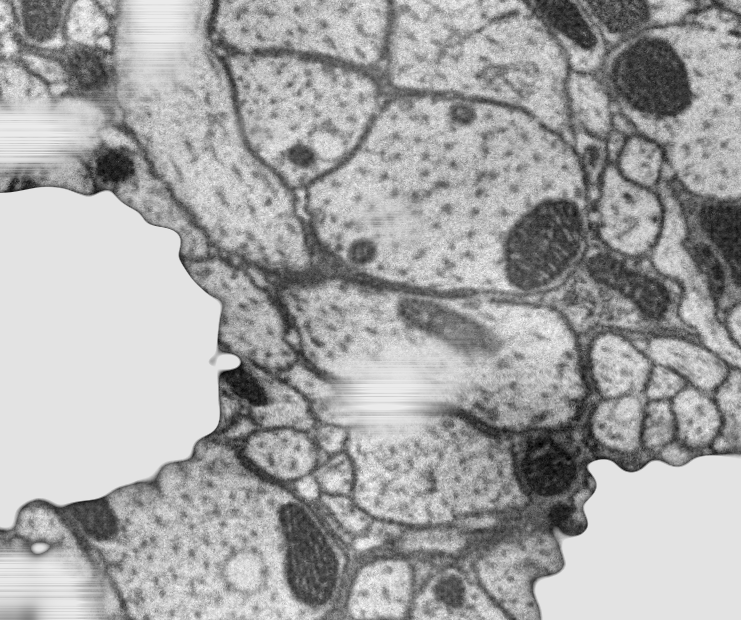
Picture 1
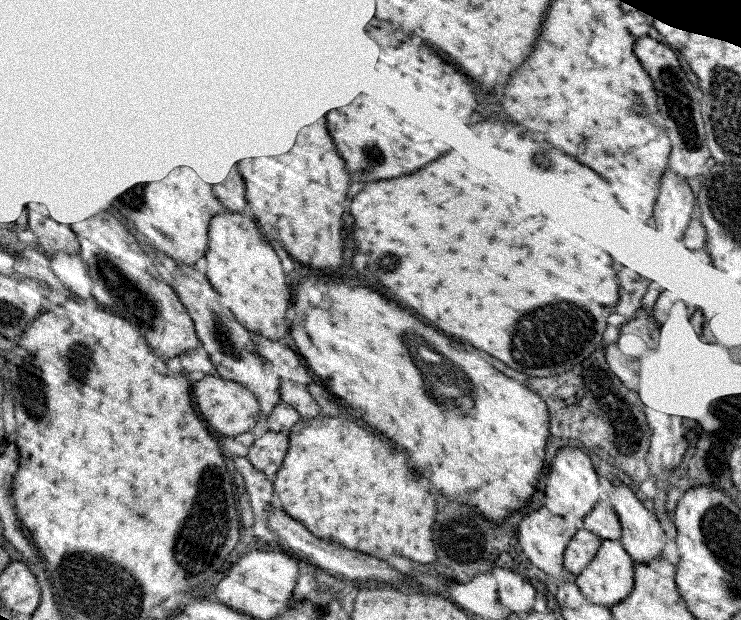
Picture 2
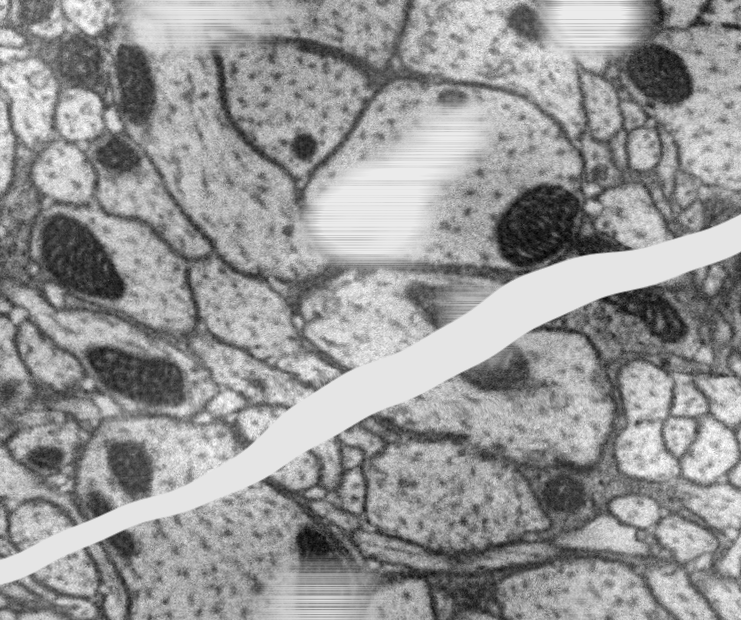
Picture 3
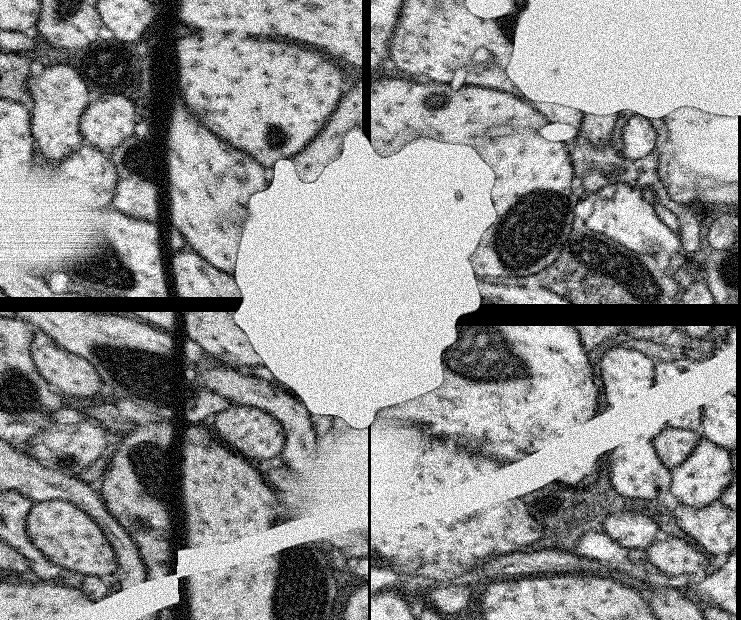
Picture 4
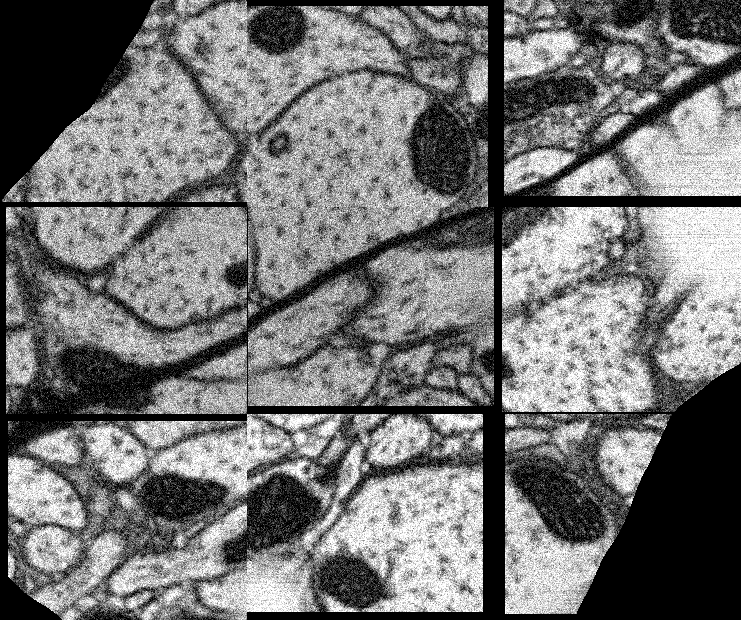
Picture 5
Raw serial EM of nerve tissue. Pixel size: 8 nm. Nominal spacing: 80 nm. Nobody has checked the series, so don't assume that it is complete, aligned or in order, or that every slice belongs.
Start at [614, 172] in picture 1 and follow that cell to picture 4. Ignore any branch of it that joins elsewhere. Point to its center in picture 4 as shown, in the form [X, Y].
[619, 212]

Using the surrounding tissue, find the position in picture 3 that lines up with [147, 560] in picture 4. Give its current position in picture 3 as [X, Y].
[130, 580]

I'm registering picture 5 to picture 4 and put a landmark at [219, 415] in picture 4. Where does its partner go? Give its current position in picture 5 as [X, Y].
[367, 458]

